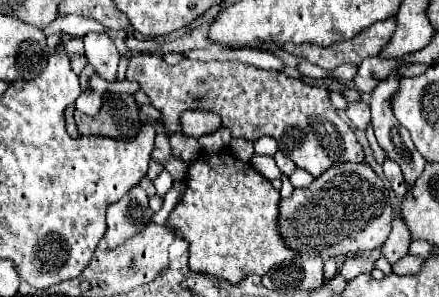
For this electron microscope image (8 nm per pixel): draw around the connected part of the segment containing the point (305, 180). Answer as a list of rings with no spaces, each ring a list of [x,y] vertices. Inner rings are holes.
[[[297,169],[297,171],[295,171],[291,177],[289,177],[289,181],[291,181],[291,185],[293,185],[293,187],[299,187],[299,189],[303,189],[305,185],[313,183],[313,177],[311,177],[311,175],[307,175],[305,171]]]

